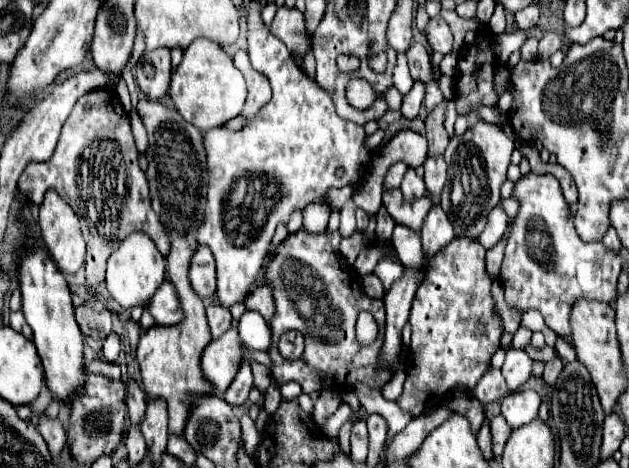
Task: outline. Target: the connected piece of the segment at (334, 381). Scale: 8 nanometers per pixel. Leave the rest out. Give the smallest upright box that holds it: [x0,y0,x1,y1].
[264,229,390,393]

